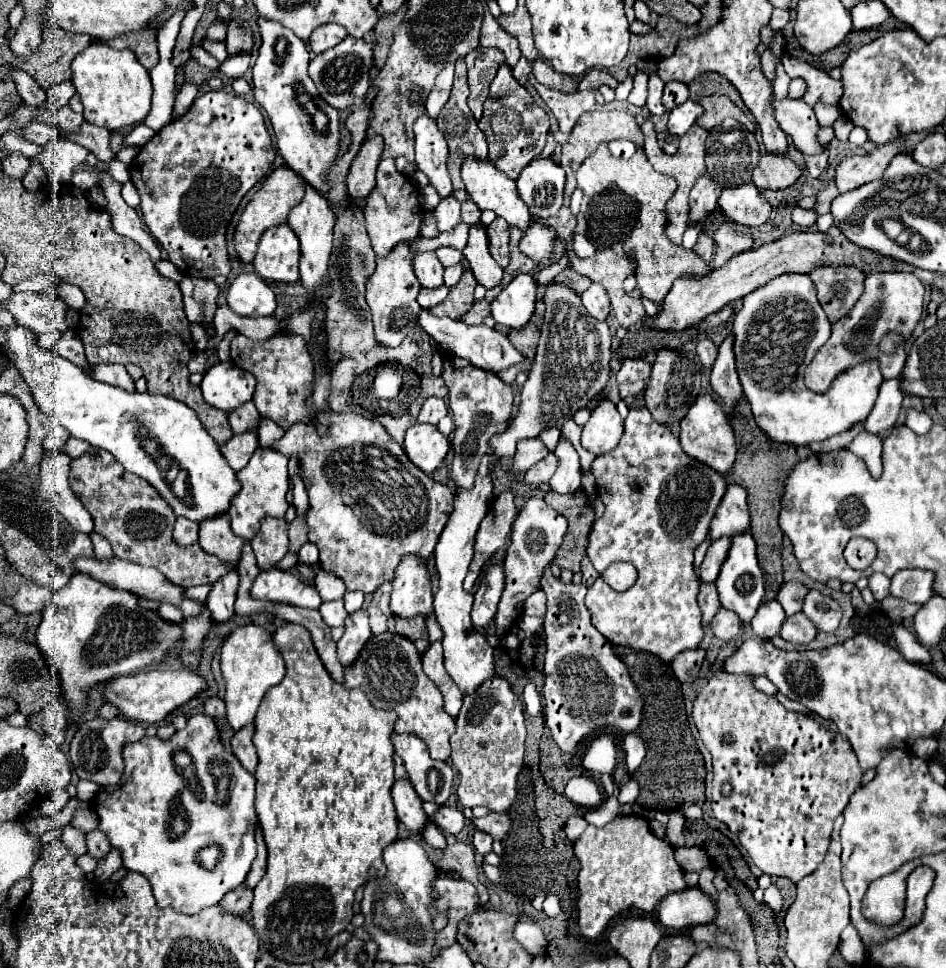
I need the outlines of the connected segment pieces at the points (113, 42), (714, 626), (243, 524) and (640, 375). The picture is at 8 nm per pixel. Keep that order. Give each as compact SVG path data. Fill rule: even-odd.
M147 26L139 32L125 32L115 38L99 38L95 42L101 42L115 50L131 50L147 70L153 70L159 64L157 30L153 26Z
M719 608L717 614L713 616L711 620L711 630L713 634L723 640L723 642L729 642L733 640L737 634L739 634L739 628L741 628L741 620L735 612L727 610L727 608Z
M257 448L251 462L237 472L237 480L241 482L241 490L231 502L231 528L235 534L239 534L245 540L253 540L259 532L259 522L263 516L283 518L289 504L285 500L287 488L289 488L289 474L287 474L287 462L289 458L281 452L275 452L271 448Z
M625 360L621 364L621 370L617 372L617 382L635 382L635 380L649 380L651 364L645 360Z

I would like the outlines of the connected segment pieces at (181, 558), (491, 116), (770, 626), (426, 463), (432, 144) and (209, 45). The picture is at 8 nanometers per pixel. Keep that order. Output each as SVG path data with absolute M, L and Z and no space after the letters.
M89 448L83 456L75 458L71 462L69 484L71 484L73 492L81 498L83 506L91 512L93 522L95 522L95 532L99 532L103 538L107 538L111 542L117 558L131 560L141 566L153 566L161 574L165 574L167 580L171 580L173 584L179 584L183 588L199 586L199 584L215 584L215 580L219 580L219 576L233 570L225 564L219 564L219 560L215 560L215 556L203 552L197 544L187 546L187 548L175 546L173 536L171 536L173 524L175 524L175 514L171 512L169 504L165 500L161 500L161 496L155 492L155 488L151 488L143 478L127 472L109 452L103 452L99 448Z
M501 64L497 76L491 82L491 92L485 100L483 118L479 120L479 128L487 136L489 144L489 160L505 172L509 178L517 180L521 168L525 168L531 160L535 160L545 148L545 138L549 132L549 116L547 112L533 102L533 96L521 86L507 64Z
M773 600L773 602L765 602L765 604L759 606L757 614L755 614L753 620L751 620L751 626L753 626L753 632L755 632L759 638L771 640L773 636L779 634L783 622L785 622L785 612L783 612L783 608Z
M413 424L405 434L405 452L415 466L431 474L449 452L449 438L433 424Z
M423 108L423 114L413 124L415 132L415 164L429 178L429 184L437 190L441 198L451 196L453 184L447 172L449 148L443 132L437 128L435 120Z
M203 38L203 48L213 56L217 58L219 62L223 62L227 58L227 48L225 48L225 40L223 42L213 42L209 38Z

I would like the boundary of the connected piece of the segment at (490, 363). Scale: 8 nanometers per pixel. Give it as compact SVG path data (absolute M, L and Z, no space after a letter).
M421 308L419 316L417 316L417 324L437 342L437 346L441 346L441 350L449 356L459 356L459 358L467 358L473 366L489 370L489 372L501 372L507 370L509 366L523 362L525 358L511 346L509 338L501 332L497 332L495 328L489 328L485 324L481 326L467 326L463 320L455 320L455 318L439 318L435 314L431 314L429 310Z

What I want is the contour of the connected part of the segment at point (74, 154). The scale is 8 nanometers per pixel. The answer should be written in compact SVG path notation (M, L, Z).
M57 138L57 140L49 142L45 146L45 150L35 156L35 160L39 164L43 164L50 186L57 188L61 184L63 186L71 182L75 168L81 162L85 162L87 154L89 154L87 148L83 148L79 144L73 144L69 140Z

